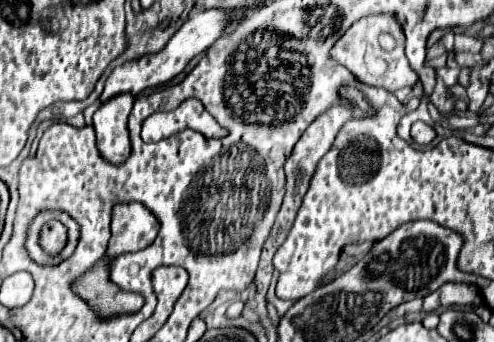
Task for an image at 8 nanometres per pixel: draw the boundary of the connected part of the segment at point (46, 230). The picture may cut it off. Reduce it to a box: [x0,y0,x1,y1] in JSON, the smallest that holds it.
[38,220,67,254]

